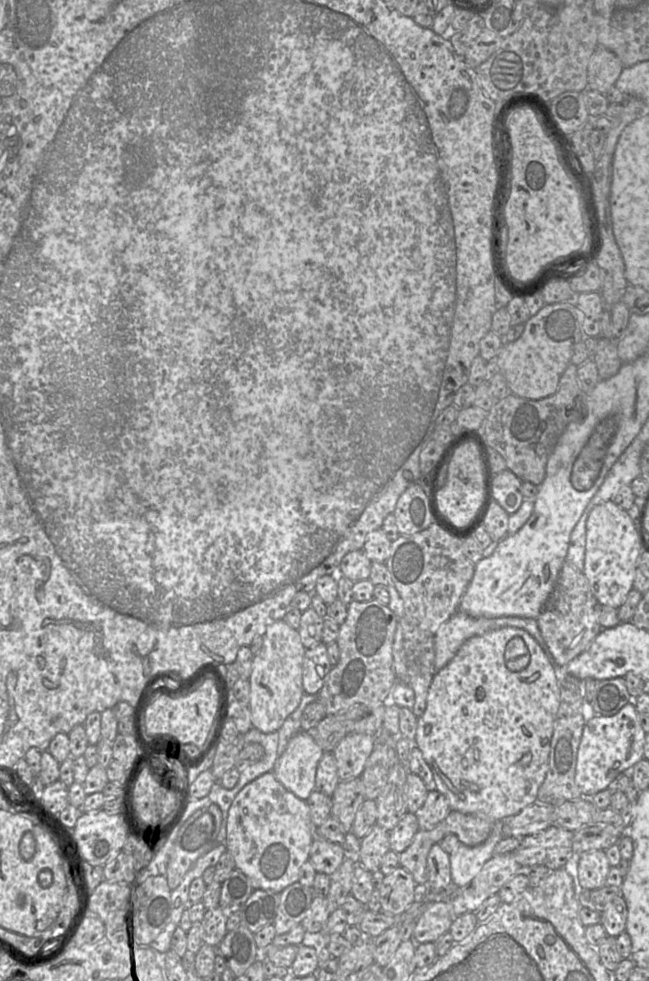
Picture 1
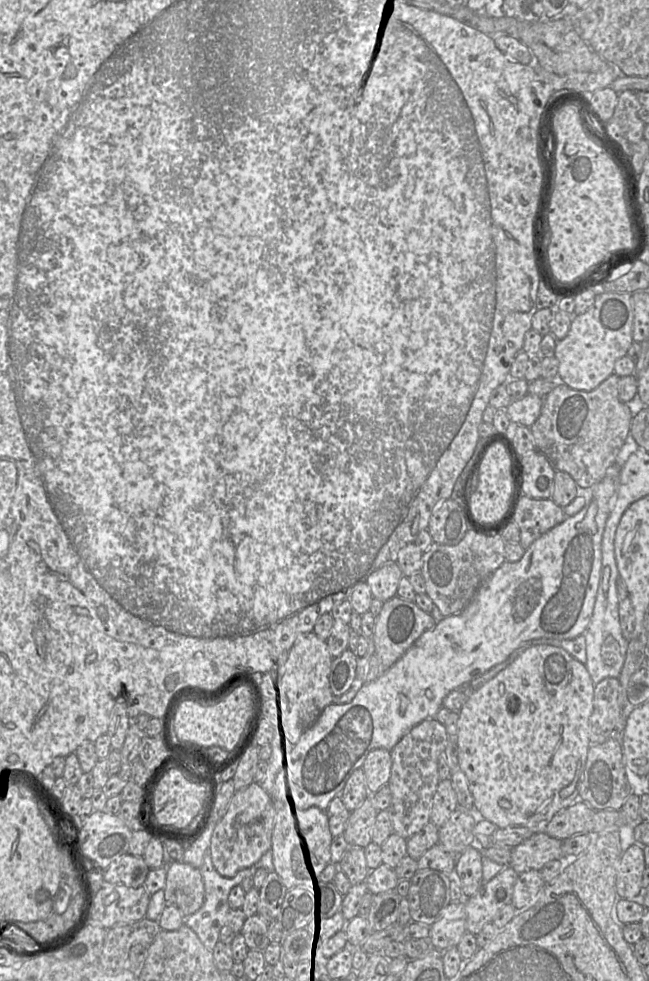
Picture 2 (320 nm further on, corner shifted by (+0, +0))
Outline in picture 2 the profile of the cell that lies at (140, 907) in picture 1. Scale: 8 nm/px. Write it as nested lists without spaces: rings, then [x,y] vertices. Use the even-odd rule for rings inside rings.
[[[183,861],[168,864],[166,868],[163,888],[166,905],[177,907],[183,916],[197,912],[204,902],[204,884],[199,868]]]

